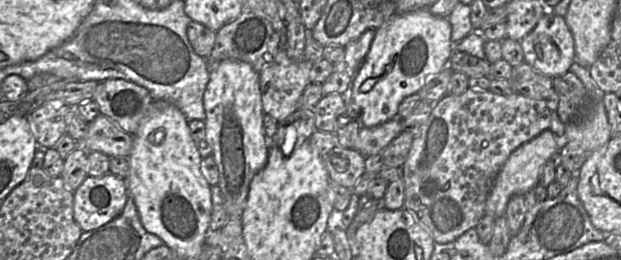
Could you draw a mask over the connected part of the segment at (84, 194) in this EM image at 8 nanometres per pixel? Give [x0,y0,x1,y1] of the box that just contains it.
[73,172,128,231]

